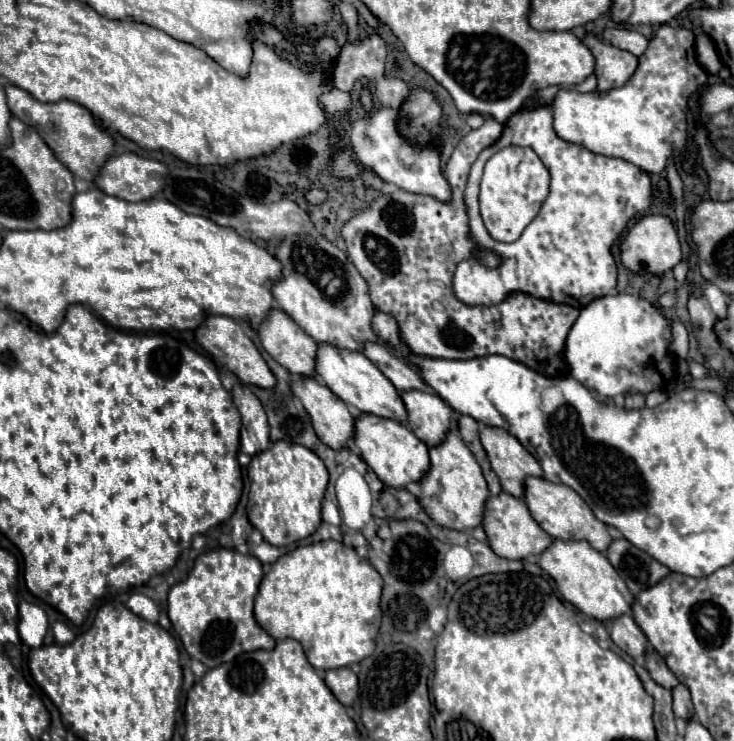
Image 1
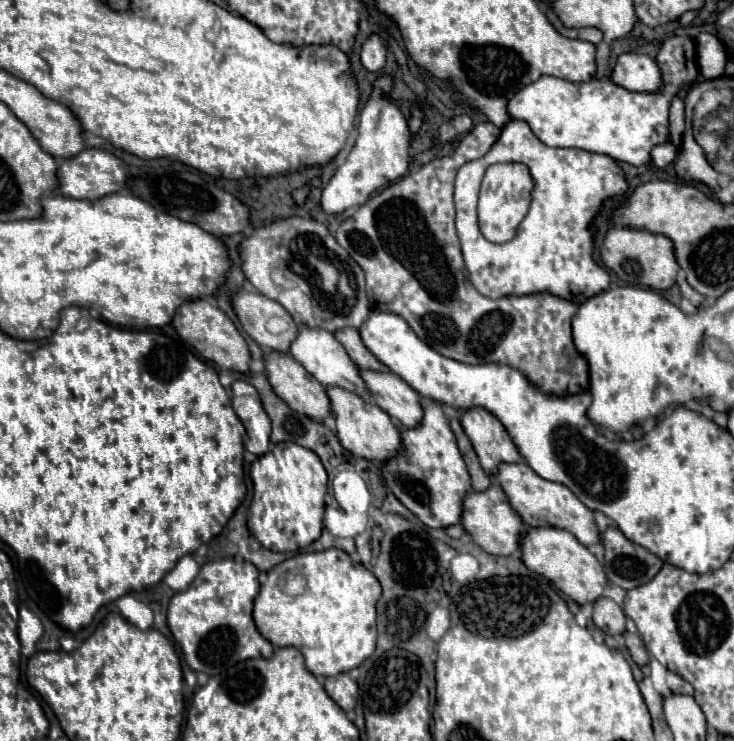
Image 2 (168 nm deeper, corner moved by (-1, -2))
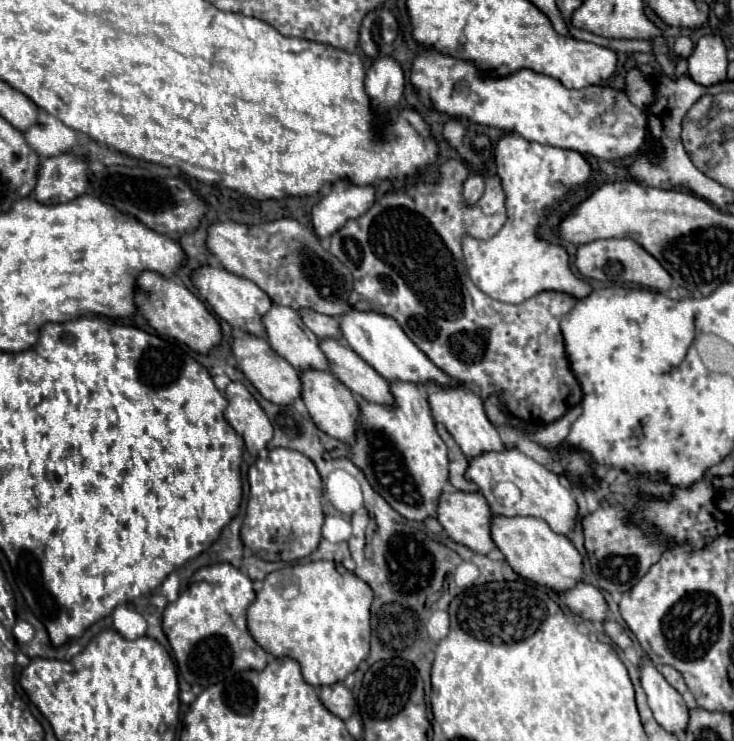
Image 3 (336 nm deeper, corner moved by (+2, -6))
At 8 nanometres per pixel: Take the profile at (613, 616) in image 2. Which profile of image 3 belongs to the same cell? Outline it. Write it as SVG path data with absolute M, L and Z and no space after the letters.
M579 581L573 589L563 591L565 597L565 605L579 617L595 621L595 623L603 623L607 617L607 603L601 595L601 591L585 581Z

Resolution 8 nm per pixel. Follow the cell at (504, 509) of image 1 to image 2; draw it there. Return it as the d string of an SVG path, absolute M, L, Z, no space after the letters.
M492 481L492 485L482 493L468 493L464 499L464 513L462 513L462 527L472 535L472 539L492 555L514 555L520 551L522 535L526 533L526 525L522 517L512 509L504 489L500 489L498 481Z

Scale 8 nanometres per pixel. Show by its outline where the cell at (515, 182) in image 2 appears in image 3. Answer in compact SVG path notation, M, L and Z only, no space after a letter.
M449 159L441 165L441 179L437 183L415 183L387 193L375 201L363 217L347 221L341 231L331 235L329 253L333 253L353 275L353 291L347 299L353 309L377 311L393 317L405 335L431 359L431 363L453 379L465 381L471 389L481 393L483 399L499 395L507 415L523 419L529 425L553 423L581 401L581 387L569 369L559 329L561 317L573 309L577 299L559 291L543 291L519 305L501 303L491 297L483 297L481 307L473 305L467 291L461 239L465 235L477 239L493 237L503 227L507 213L499 177L487 177L485 193L479 203L465 207L461 197L465 177L469 177L469 167L461 159Z

